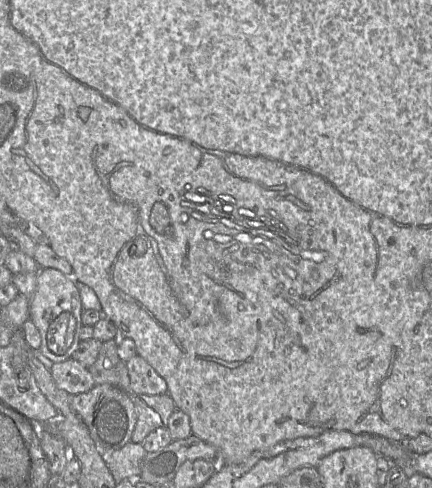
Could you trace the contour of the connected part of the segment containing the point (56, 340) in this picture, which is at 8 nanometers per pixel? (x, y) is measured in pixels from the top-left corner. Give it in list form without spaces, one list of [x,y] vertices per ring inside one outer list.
[[[41,269],[37,288],[30,301],[30,320],[40,332],[39,351],[51,362],[60,363],[71,359],[80,344],[83,306],[76,282],[68,279],[57,269]]]

